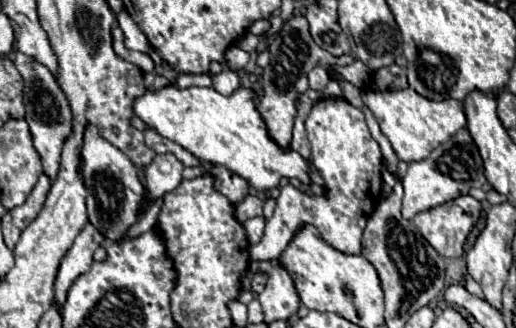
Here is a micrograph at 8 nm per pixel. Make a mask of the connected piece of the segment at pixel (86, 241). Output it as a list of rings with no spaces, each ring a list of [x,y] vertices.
[[[86,226],[80,236],[74,240],[72,248],[68,250],[68,254],[62,258],[58,276],[56,276],[56,294],[54,294],[54,302],[58,306],[58,312],[62,312],[62,306],[66,302],[66,294],[72,286],[72,282],[90,270],[92,266],[92,254],[94,250],[104,242],[102,234],[94,228],[94,226]]]

